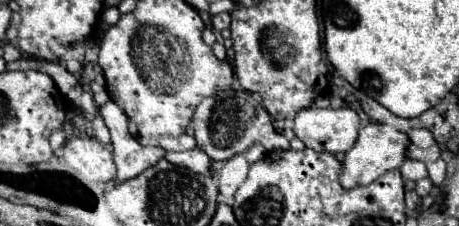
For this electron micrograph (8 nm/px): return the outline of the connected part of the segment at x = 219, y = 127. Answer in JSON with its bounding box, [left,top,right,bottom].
[191,90,289,162]

